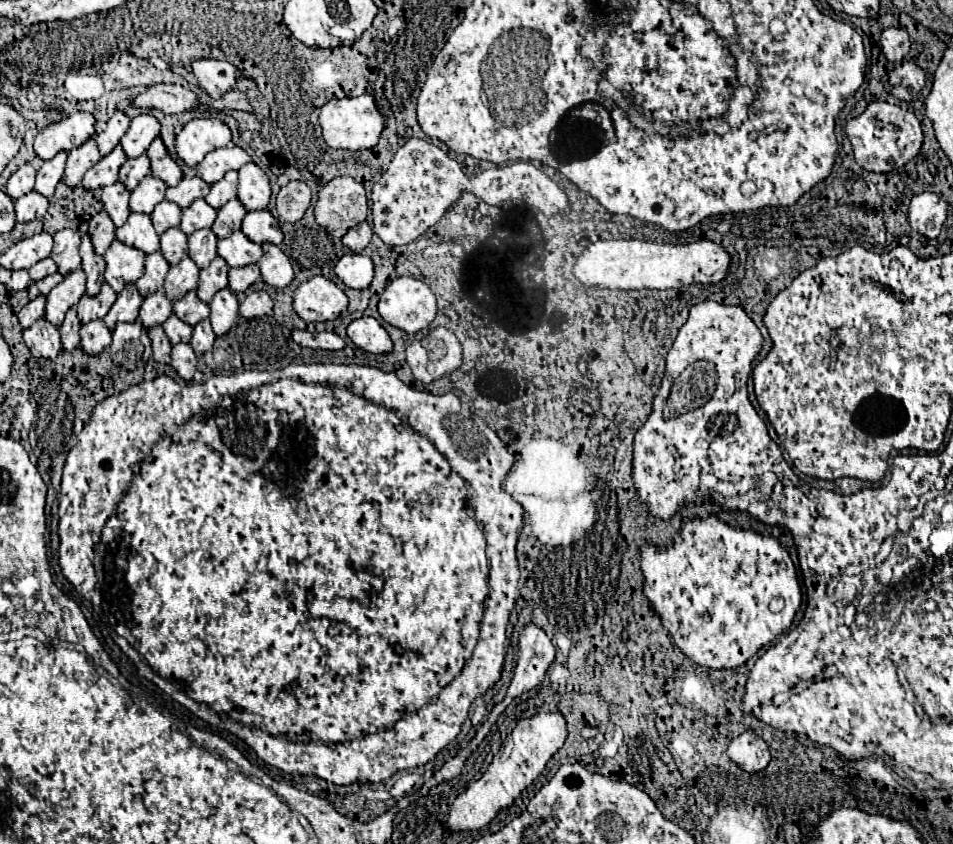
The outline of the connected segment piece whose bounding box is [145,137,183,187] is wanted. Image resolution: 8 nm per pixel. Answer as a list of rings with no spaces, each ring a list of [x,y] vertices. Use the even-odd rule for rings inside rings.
[[[157,137],[149,149],[145,151],[147,157],[151,159],[151,173],[159,179],[163,179],[169,187],[175,187],[183,179],[183,171],[177,165],[177,161],[169,155],[165,143],[161,137]]]

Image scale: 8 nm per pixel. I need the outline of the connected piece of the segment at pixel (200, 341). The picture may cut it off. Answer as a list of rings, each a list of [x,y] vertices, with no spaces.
[[[203,319],[193,327],[193,337],[189,343],[197,355],[203,355],[205,351],[209,351],[213,347],[213,341],[215,341],[215,333],[211,329],[209,319]]]

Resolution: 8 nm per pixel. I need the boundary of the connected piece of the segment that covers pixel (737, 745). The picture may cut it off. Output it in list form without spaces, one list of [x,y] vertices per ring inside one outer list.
[[[751,729],[743,731],[739,737],[735,737],[729,743],[727,755],[745,771],[761,771],[767,767],[771,759],[769,745]]]

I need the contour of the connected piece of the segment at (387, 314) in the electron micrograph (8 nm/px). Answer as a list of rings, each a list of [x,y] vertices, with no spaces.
[[[397,277],[381,293],[379,315],[393,327],[415,335],[435,319],[435,295],[421,279]]]

